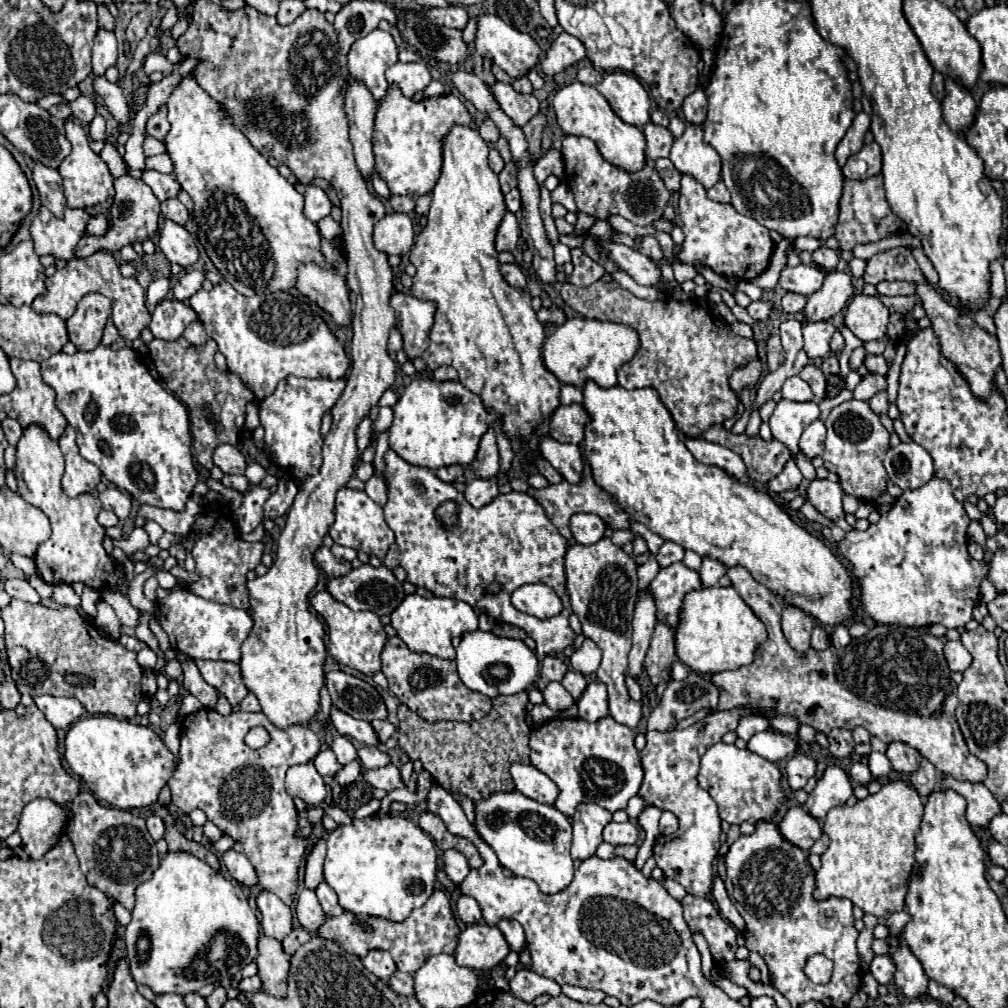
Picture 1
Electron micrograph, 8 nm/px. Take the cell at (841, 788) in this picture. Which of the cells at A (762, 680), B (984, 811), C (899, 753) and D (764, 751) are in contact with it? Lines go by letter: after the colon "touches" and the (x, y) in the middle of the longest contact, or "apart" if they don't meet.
A: apart
B: apart
C: apart
D: apart

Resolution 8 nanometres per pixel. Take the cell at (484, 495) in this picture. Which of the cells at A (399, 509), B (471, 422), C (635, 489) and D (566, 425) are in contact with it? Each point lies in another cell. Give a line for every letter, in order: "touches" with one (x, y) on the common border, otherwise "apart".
A: touches (482, 506)
B: apart
C: apart
D: apart

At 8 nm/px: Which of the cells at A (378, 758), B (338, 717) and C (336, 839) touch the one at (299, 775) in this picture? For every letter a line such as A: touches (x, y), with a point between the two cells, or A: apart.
A: apart
B: apart
C: apart

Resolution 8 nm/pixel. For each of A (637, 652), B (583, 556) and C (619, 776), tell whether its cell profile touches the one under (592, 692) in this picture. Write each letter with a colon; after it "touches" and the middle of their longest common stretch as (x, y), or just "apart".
A: apart
B: touches (606, 693)
C: touches (592, 722)

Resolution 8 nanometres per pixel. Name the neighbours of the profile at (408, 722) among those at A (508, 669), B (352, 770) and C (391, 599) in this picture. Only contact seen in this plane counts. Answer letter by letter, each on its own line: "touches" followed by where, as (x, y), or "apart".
A: touches (509, 694)
B: apart
C: apart

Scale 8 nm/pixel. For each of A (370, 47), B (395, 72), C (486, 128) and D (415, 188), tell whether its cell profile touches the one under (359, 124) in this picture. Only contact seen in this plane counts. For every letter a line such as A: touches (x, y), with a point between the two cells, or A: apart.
A: touches (365, 87)
B: apart
C: apart
D: touches (372, 136)

